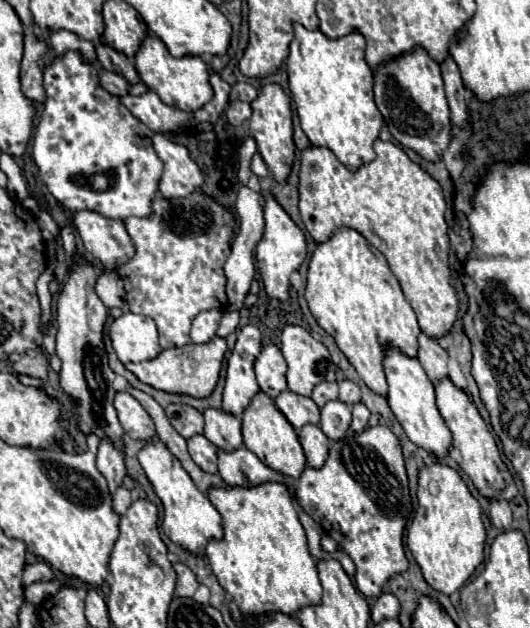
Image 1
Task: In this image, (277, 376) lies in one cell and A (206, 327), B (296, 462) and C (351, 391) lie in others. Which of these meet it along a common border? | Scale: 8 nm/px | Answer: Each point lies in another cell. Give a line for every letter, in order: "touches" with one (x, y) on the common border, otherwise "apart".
A: apart
B: touches (267, 395)
C: apart

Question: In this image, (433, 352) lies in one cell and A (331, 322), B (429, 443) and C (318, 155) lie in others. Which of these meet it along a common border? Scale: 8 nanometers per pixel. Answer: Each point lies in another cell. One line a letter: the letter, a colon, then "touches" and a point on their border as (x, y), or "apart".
A: touches (418, 345)
B: touches (425, 371)
C: touches (427, 336)

